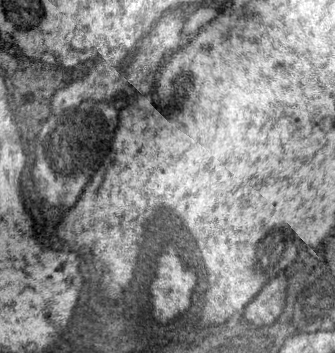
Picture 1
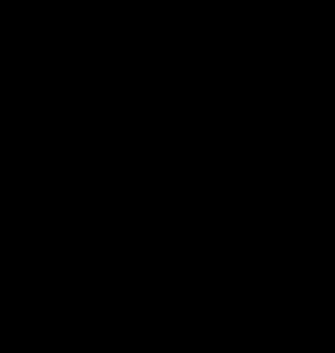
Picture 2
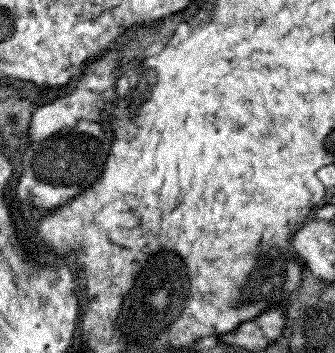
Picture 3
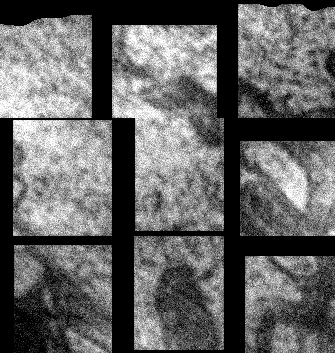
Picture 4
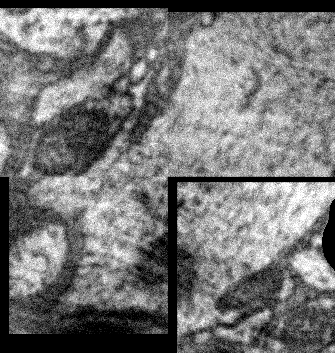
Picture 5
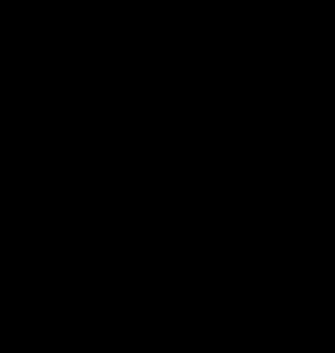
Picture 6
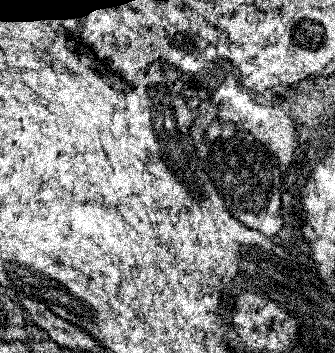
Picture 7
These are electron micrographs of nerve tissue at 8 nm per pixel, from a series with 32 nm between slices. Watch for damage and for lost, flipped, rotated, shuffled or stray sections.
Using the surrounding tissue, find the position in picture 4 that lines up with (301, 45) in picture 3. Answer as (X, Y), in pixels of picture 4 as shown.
(17, 78)

